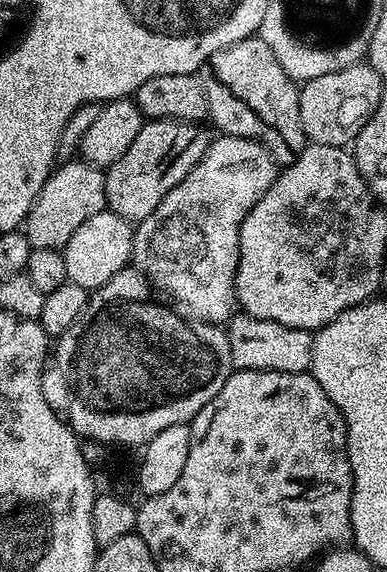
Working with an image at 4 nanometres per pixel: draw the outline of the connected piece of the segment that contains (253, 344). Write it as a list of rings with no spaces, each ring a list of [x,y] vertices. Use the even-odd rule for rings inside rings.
[[[238,315],[225,324],[231,363],[236,369],[258,372],[306,372],[310,369],[315,341],[312,333],[293,326],[281,326],[281,322],[269,322],[265,318]]]

